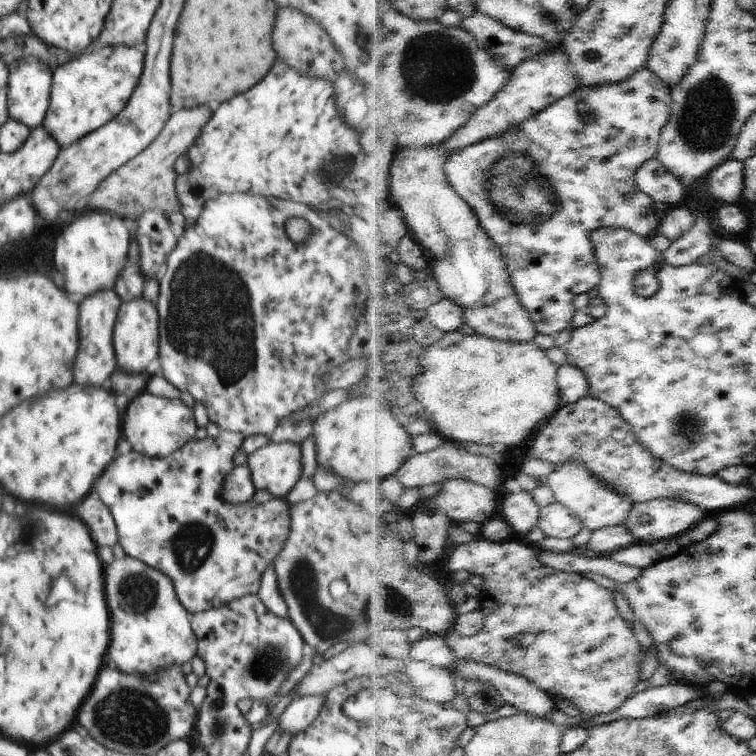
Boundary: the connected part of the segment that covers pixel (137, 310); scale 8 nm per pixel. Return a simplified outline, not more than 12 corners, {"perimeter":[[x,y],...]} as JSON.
{"perimeter":[[144,297],[121,302],[117,369],[146,373],[159,358],[159,316]]}

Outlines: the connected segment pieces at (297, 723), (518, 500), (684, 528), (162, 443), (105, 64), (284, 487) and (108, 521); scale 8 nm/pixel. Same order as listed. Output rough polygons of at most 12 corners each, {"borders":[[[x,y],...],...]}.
{"borders":[[[300,696],[287,704],[278,730],[296,736],[324,706],[324,696]],[[510,483],[501,516],[515,534],[541,528],[542,508],[532,491]],[[636,503],[627,525],[640,543],[670,542],[704,522],[698,504]],[[142,391],[121,422],[132,448],[166,458],[196,436],[181,400]],[[106,46],[53,72],[42,128],[61,149],[126,108],[144,52]],[[269,442],[248,455],[255,491],[285,499],[302,477],[301,446]],[[96,492],[78,506],[98,547],[118,542],[115,520]]]}

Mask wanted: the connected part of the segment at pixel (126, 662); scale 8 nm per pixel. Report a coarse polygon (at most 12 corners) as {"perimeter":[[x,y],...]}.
{"perimeter":[[104,567],[112,660],[154,674],[197,655],[169,576]]}

